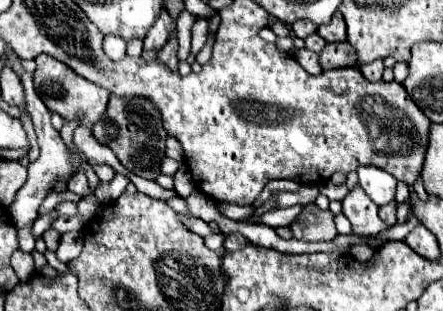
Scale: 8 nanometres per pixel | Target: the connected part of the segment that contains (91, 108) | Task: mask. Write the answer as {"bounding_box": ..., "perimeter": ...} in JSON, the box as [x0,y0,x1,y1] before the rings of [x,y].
{"bounding_box":[33,55,109,127],"perimeter":[[[49,55],[35,57],[35,63],[37,63],[37,69],[33,73],[35,91],[39,93],[47,109],[53,113],[59,113],[65,121],[71,121],[79,111],[85,111],[87,115],[91,115],[91,127],[93,127],[107,107],[109,91],[103,91],[101,87],[95,87],[95,83],[75,75],[75,71],[71,71],[65,63],[59,63],[57,59],[51,59]]]}

